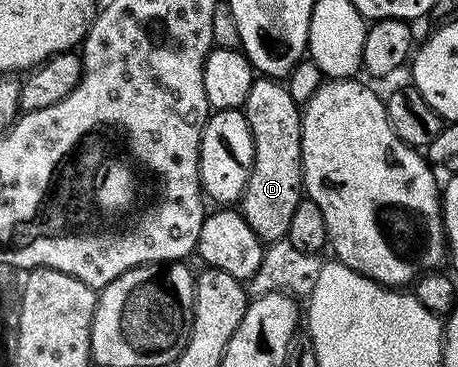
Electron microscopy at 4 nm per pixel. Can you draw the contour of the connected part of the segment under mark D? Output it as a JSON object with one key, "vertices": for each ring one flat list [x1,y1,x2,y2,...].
{"vertices":[[260,77,253,82,250,93,242,108,246,121,250,125,250,133,254,141,254,165,248,178,248,184,238,200,238,210,249,223,250,229,265,244,271,244,285,238,290,229,290,217,294,217,294,209,298,209,304,191,304,166,300,163,302,153,301,108,290,97,287,86,283,82,267,77]]}

